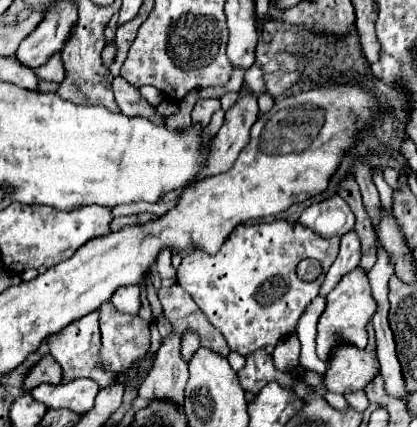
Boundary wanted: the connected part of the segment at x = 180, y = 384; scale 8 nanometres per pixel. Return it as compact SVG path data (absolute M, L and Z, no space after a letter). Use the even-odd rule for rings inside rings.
M172 329L170 335L162 341L162 347L156 353L156 361L142 387L138 397L144 399L170 399L174 403L184 401L184 387L188 381L188 363L180 353L180 335Z

